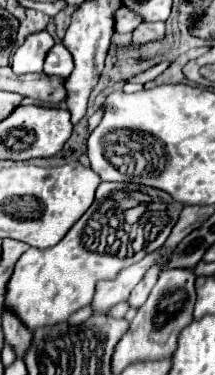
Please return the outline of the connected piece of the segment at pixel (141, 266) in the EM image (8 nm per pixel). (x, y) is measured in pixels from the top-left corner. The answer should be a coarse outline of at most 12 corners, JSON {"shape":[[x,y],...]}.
{"shape":[[148,254],[124,268],[114,280],[98,282],[94,314],[106,316],[124,302],[148,266],[164,264],[168,256]]}

